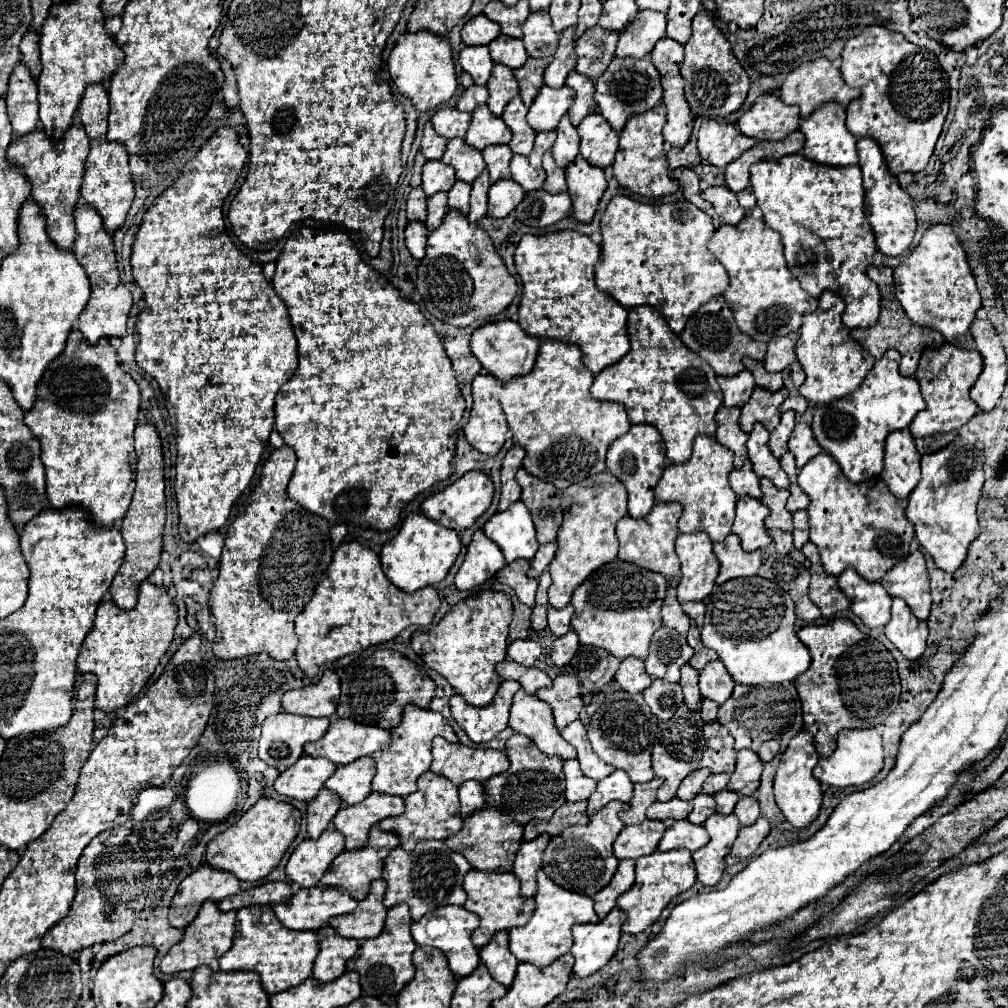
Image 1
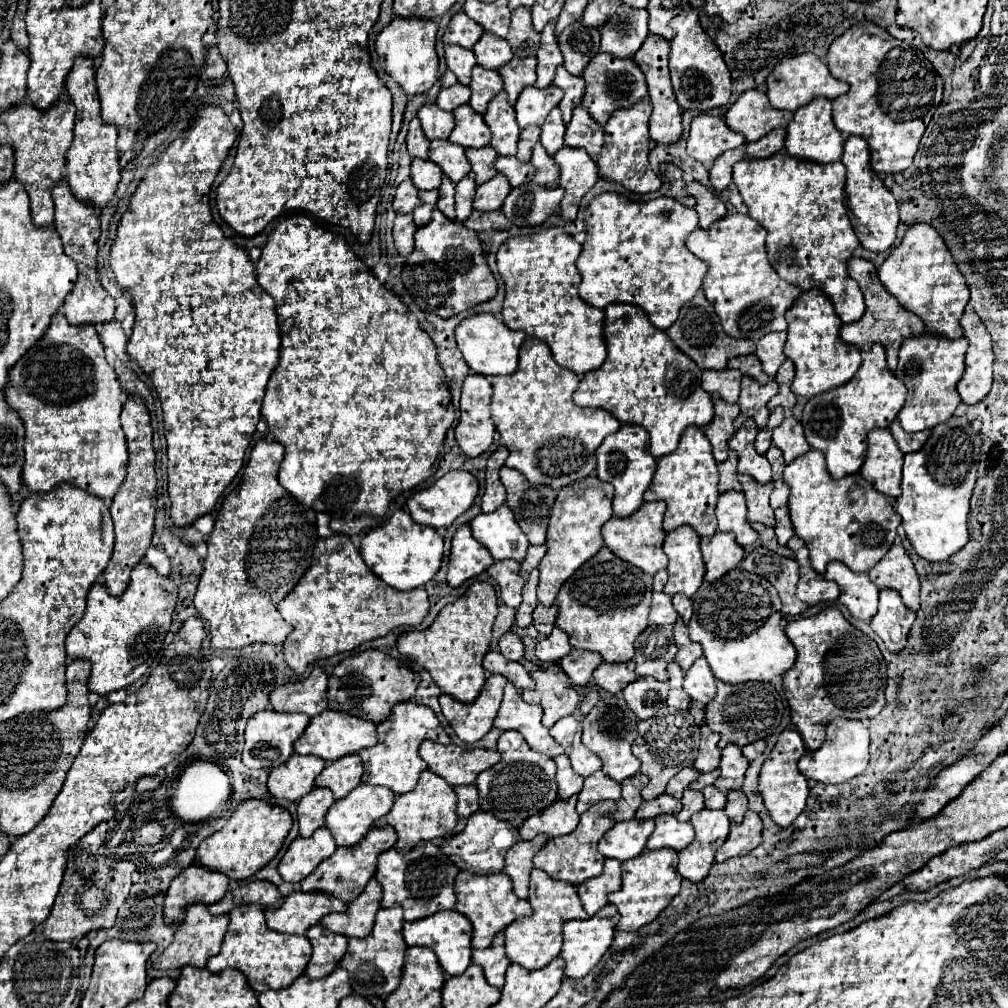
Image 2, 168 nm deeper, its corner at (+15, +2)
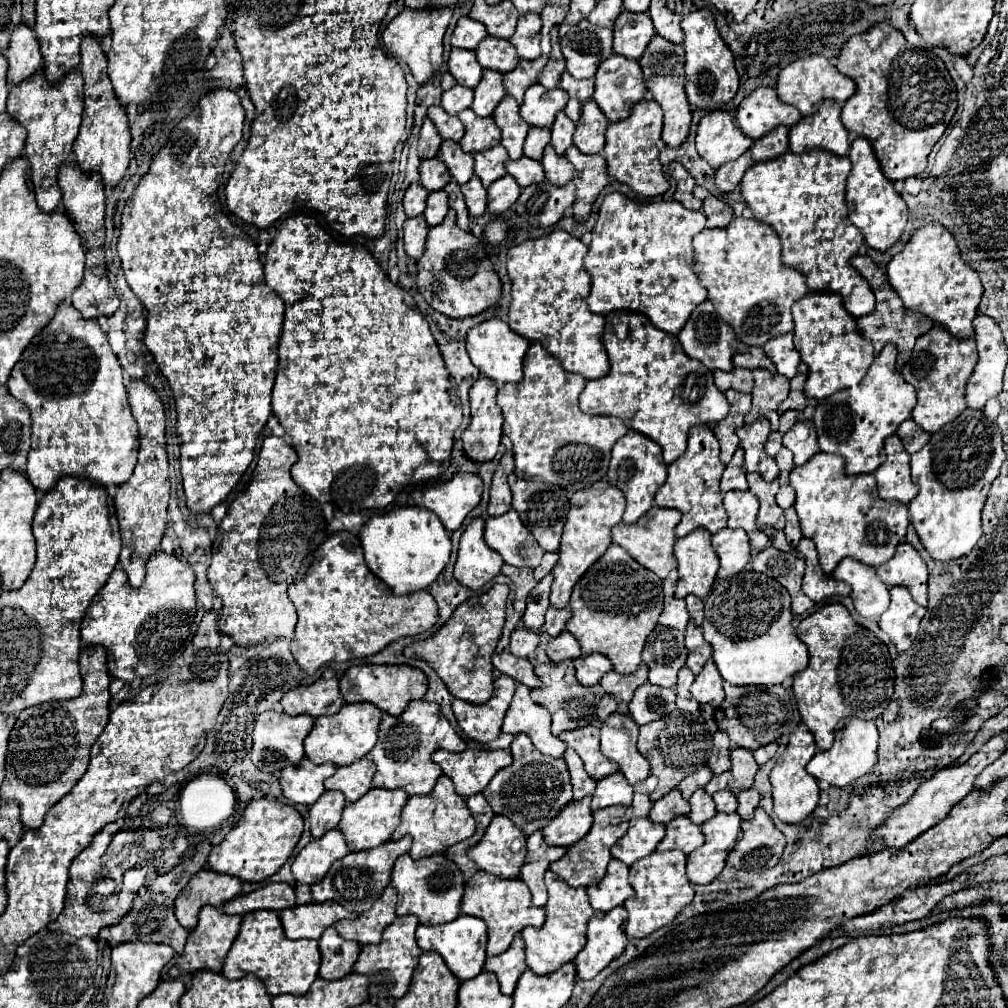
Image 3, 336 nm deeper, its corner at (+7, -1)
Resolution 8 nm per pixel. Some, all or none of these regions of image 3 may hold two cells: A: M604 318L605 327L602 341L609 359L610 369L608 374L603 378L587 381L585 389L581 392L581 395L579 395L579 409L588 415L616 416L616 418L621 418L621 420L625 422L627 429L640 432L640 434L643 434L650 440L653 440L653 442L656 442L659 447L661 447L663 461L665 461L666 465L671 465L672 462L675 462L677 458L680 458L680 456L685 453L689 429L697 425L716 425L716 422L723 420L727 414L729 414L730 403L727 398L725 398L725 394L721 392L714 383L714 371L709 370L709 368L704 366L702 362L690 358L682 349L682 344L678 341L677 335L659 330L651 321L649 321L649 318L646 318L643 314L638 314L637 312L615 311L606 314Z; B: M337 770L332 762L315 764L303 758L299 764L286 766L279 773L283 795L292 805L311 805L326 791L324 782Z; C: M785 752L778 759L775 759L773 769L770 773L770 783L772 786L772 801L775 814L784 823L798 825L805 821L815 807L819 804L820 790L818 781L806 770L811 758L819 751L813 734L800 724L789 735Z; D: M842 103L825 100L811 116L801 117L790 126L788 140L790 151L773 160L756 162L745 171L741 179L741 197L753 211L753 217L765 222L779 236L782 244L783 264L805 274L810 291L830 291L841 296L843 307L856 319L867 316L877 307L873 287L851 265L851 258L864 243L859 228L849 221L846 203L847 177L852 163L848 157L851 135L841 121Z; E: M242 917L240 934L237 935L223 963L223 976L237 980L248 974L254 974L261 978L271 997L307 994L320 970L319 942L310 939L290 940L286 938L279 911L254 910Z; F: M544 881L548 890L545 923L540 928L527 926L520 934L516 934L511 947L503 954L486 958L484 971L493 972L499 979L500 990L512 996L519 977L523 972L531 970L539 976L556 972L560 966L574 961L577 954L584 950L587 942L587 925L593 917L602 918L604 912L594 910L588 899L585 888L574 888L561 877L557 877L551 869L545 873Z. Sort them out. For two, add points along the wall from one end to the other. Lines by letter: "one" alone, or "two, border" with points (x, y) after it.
A: one
B: one
C: one
D: two, border (789, 151), (802, 153), (817, 148), (825, 149), (838, 156), (847, 155)
E: one
F: two, border (520, 934), (524, 940), (525, 962), (528, 969)

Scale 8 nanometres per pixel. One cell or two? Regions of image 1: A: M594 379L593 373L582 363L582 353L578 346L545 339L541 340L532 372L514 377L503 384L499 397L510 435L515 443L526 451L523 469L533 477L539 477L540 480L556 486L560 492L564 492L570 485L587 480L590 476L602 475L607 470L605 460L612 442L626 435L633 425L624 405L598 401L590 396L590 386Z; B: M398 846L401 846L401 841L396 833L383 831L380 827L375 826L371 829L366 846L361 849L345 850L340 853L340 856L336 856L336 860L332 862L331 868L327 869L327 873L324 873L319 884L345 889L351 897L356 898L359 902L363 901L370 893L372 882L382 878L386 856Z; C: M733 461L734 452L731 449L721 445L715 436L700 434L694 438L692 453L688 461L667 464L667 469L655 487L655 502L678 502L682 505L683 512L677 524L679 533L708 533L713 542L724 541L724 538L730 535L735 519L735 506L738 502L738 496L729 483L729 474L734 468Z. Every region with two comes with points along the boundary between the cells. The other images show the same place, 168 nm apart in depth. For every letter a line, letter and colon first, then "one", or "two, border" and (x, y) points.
A: one
B: one
C: one

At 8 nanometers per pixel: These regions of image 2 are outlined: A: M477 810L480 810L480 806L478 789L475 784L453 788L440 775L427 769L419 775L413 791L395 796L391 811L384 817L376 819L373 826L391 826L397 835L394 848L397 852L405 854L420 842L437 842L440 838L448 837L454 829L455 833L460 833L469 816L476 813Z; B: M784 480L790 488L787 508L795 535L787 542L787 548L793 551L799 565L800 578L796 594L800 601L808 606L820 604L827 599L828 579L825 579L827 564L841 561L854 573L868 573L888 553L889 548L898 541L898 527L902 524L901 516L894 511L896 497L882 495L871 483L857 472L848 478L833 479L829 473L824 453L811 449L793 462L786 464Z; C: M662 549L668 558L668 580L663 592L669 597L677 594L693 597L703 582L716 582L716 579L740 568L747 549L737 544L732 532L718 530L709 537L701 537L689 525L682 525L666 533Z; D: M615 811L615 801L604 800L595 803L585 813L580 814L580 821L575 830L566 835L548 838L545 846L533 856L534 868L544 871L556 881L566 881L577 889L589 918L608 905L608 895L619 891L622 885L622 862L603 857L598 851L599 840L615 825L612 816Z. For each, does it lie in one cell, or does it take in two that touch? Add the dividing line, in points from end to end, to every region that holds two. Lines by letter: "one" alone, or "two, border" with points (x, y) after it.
A: two, border (454, 788), (457, 800), (455, 828)
B: two, border (796, 533), (808, 550), (810, 564), (823, 574)
C: two, border (702, 537), (699, 540), (699, 547), (704, 564), (704, 581)
D: two, border (605, 857), (601, 872), (575, 887)

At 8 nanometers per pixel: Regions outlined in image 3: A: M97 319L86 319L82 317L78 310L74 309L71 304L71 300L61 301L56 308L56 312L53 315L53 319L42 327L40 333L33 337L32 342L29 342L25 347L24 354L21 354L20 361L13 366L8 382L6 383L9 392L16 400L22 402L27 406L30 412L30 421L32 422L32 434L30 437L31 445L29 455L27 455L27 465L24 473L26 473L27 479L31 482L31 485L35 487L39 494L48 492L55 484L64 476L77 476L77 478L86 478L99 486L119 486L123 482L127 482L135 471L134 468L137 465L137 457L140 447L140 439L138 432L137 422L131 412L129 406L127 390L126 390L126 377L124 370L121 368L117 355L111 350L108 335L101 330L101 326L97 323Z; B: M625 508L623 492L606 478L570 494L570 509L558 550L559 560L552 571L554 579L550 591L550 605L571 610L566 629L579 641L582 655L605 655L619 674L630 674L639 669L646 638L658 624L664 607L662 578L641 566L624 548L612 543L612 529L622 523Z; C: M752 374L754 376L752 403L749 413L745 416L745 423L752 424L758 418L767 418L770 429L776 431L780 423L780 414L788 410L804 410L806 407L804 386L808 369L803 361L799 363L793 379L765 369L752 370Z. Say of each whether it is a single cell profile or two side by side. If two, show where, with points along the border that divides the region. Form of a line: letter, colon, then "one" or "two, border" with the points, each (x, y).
A: one
B: two, border (611, 542), (574, 584), (568, 599), (568, 606)
C: two, border (790, 379), (786, 398), (777, 407), (780, 413)

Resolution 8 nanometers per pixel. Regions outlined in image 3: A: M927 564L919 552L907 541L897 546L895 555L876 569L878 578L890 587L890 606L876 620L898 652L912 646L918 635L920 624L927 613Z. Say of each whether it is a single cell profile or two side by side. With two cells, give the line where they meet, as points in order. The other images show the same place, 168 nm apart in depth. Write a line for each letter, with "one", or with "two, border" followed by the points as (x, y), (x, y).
A: two, border (890, 587), (892, 585), (902, 585), (915, 601), (925, 607)

